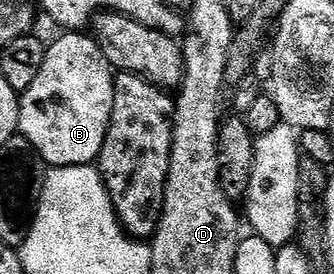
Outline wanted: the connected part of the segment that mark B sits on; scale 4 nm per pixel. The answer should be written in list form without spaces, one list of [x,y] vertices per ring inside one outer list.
[[[68,31],[60,36],[64,37],[48,45],[46,63],[42,63],[38,79],[34,79],[20,97],[19,127],[19,132],[38,151],[45,166],[57,169],[90,165],[99,158],[114,107],[114,70],[106,55],[102,55],[100,46],[91,36],[80,31]]]

